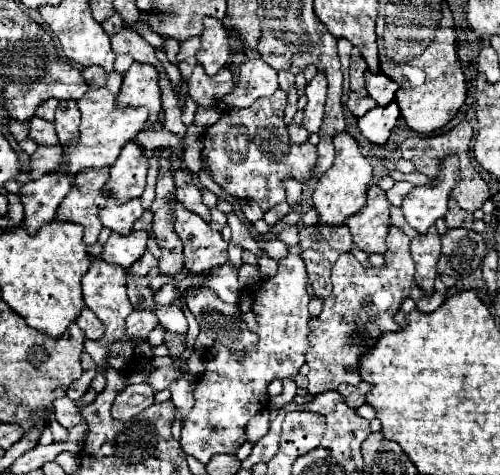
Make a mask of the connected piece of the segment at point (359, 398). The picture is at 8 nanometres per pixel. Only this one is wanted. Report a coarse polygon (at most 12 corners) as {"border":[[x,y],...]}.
{"border":[[369,383],[357,387],[347,385],[343,391],[349,407],[365,403],[365,395],[371,391]]}

